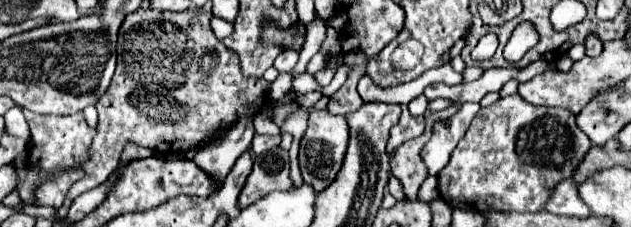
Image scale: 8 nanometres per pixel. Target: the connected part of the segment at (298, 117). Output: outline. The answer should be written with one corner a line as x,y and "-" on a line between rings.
302,107
302,109
291,113
281,128
282,131
288,132
293,137
290,147
290,163
292,163
290,177
292,177
292,181
294,181
296,187
302,185
302,177
300,177
300,169
298,169
298,153
300,141
307,129
308,115
307,110

